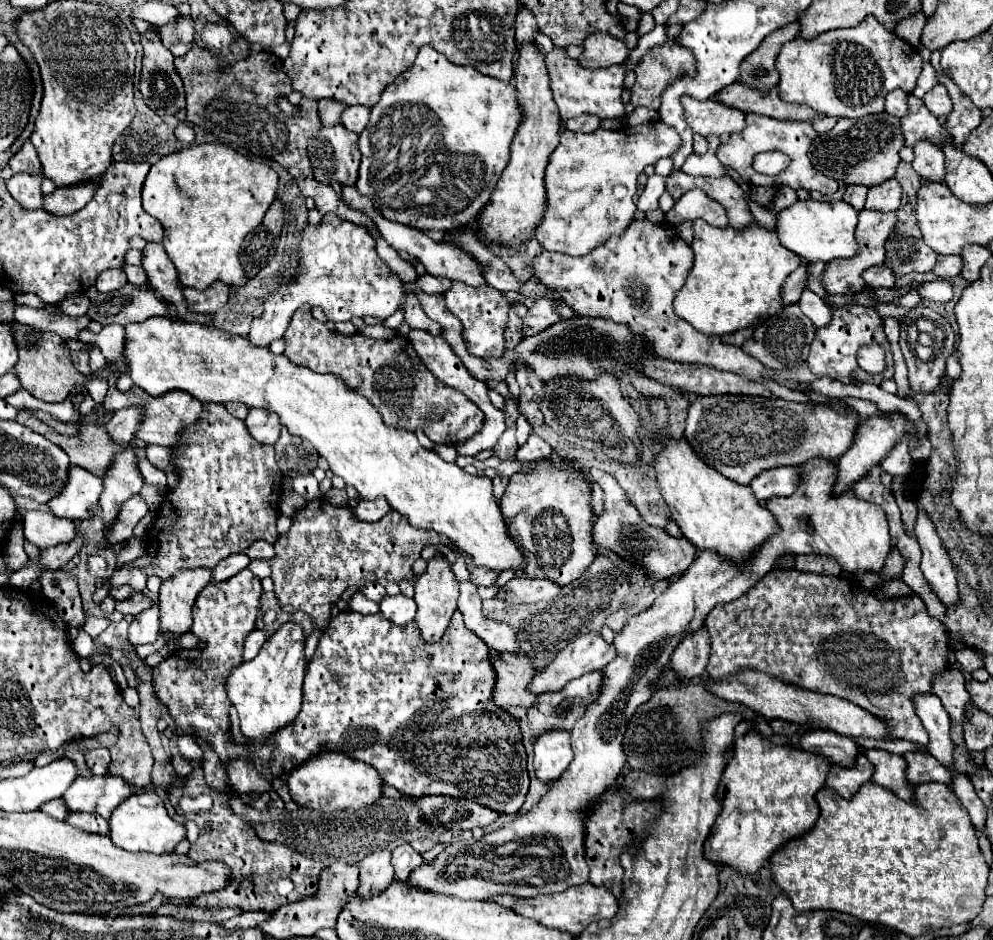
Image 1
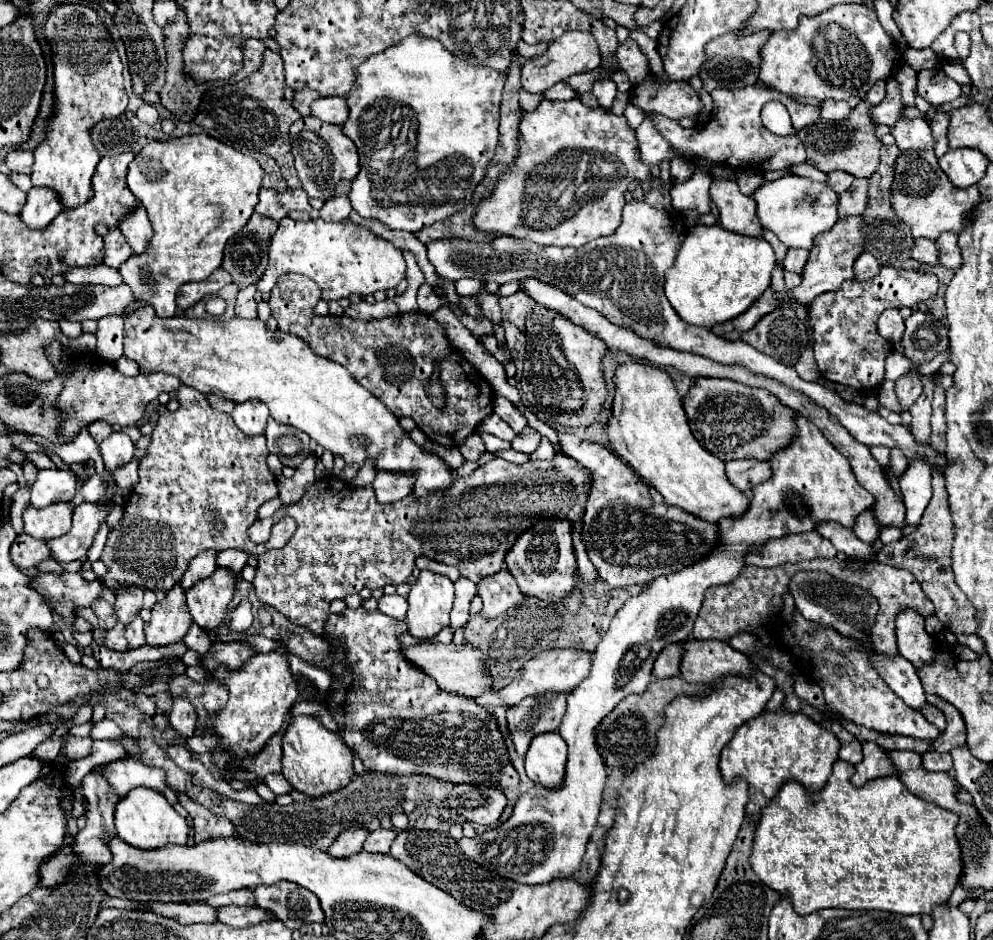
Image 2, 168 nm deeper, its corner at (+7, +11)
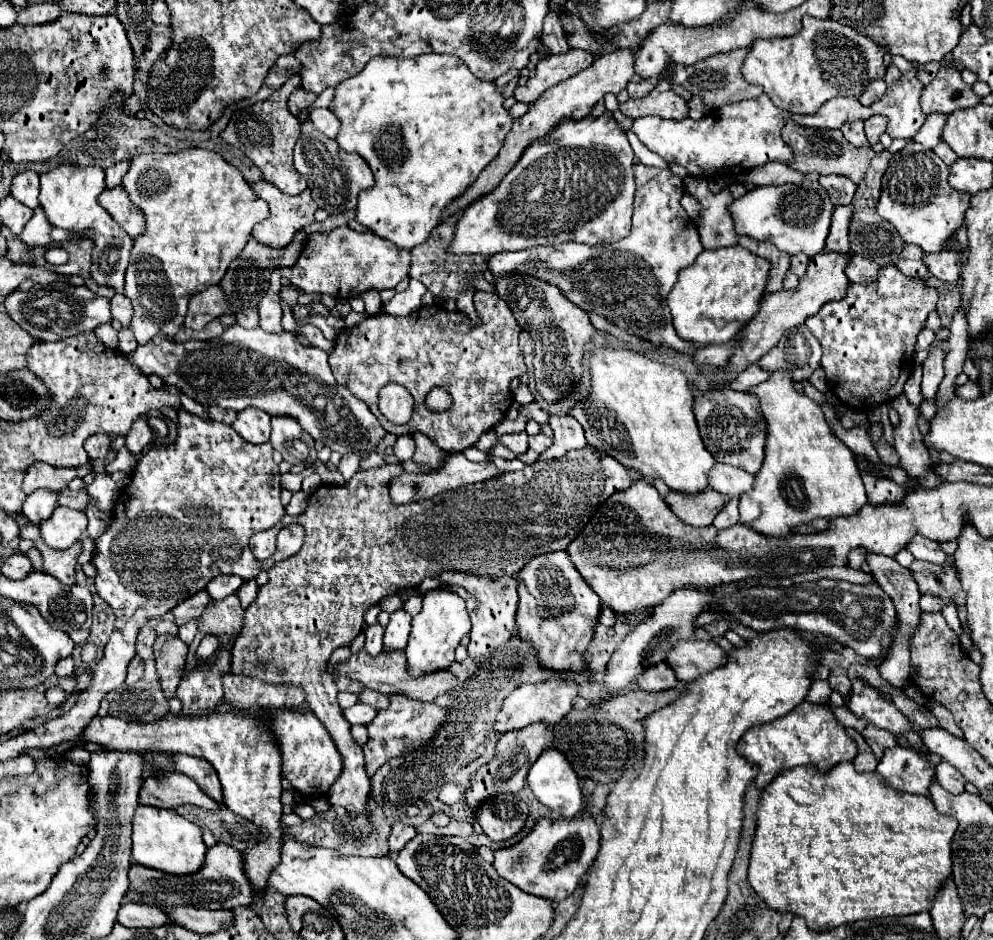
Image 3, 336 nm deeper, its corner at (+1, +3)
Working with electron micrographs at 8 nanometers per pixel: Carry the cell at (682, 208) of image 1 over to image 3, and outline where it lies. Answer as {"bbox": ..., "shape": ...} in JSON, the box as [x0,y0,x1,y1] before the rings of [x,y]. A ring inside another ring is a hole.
{"bbox":[681,194,701,218],"shape":[[[685,194],[683,198],[681,198],[681,206],[687,210],[687,214],[689,214],[689,218],[697,218],[699,216],[699,212],[701,212],[701,206],[699,206],[699,202],[693,198],[693,196],[689,196],[689,194]]]}

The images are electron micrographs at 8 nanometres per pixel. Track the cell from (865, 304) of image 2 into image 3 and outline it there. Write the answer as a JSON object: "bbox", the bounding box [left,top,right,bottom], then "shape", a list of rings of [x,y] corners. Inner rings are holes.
{"bbox":[807,264,937,412],"shape":[[[893,264],[881,266],[879,276],[871,284],[853,284],[849,282],[847,294],[843,300],[827,302],[815,316],[807,318],[807,328],[821,342],[823,358],[821,366],[827,374],[827,388],[833,392],[845,406],[871,412],[879,404],[893,400],[903,394],[903,386],[907,378],[913,374],[913,356],[915,342],[919,332],[925,328],[925,318],[937,306],[937,290],[927,286],[919,278],[907,278]]]}

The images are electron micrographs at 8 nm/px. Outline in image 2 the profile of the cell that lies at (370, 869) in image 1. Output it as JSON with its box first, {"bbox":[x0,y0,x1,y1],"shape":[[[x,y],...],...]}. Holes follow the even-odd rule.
{"bbox":[363,830,397,854],"shape":[[[375,830],[367,836],[363,850],[371,854],[389,854],[389,846],[397,834],[393,830]]]}

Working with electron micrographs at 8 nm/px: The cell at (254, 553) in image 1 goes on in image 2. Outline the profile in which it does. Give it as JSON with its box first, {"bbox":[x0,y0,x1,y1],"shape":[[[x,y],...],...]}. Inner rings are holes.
{"bbox":[217,548,249,572],"shape":[[[233,548],[233,550],[227,550],[227,552],[219,552],[217,566],[231,568],[233,572],[241,572],[243,566],[247,564],[247,558],[249,558],[247,552],[239,552],[237,548]]]}

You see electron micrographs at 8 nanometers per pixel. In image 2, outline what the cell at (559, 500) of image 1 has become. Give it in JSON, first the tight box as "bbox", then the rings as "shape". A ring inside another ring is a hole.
{"bbox":[505,520,575,602],"shape":[[[539,520],[539,526],[527,528],[517,538],[517,544],[513,544],[511,552],[505,556],[505,564],[513,578],[517,580],[523,594],[539,596],[545,602],[557,602],[575,586],[575,550],[571,540],[573,526],[567,524],[567,520]]]}

